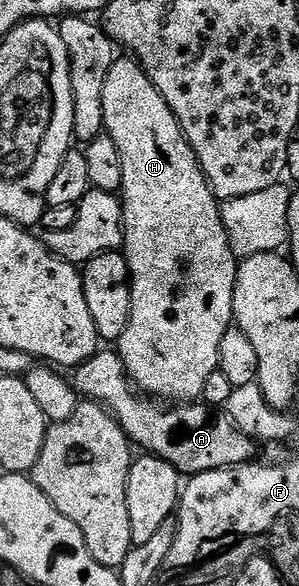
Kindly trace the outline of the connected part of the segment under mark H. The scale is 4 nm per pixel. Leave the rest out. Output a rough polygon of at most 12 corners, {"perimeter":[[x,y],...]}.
{"perimeter":[[134,57],[105,76],[131,315],[155,400],[202,399],[237,262],[191,145]]}

